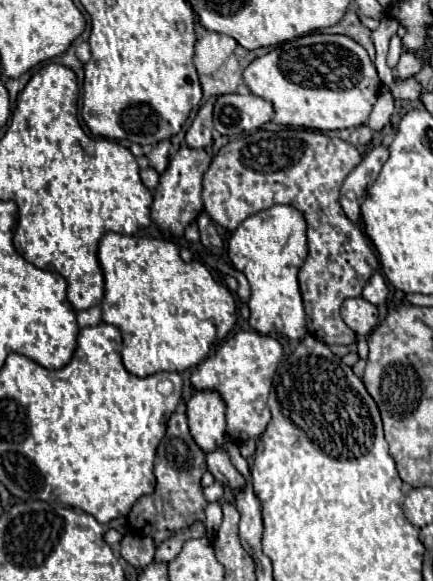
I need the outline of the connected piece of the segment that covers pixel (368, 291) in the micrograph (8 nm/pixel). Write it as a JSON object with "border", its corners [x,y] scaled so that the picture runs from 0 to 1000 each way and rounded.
{"border":[[[875,470],[857,473],[857,480],[838,494],[838,515],[861,522],[861,525],[871,525],[871,528],[894,522],[894,515],[898,515],[898,494],[894,494],[885,473],[875,473]]]}

